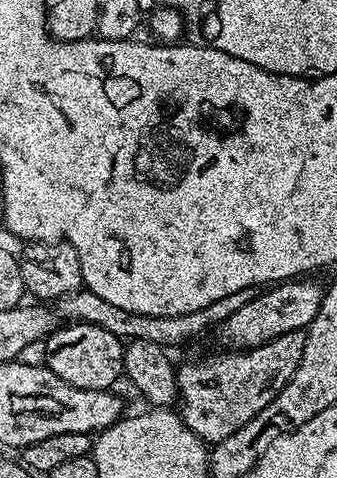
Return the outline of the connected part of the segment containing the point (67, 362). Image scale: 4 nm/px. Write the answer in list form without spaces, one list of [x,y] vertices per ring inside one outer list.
[[[69,322],[66,326],[57,326],[56,330],[44,340],[46,357],[44,363],[60,378],[61,384],[77,391],[107,391],[115,388],[115,383],[124,375],[125,344],[114,333],[107,332],[98,324]]]

